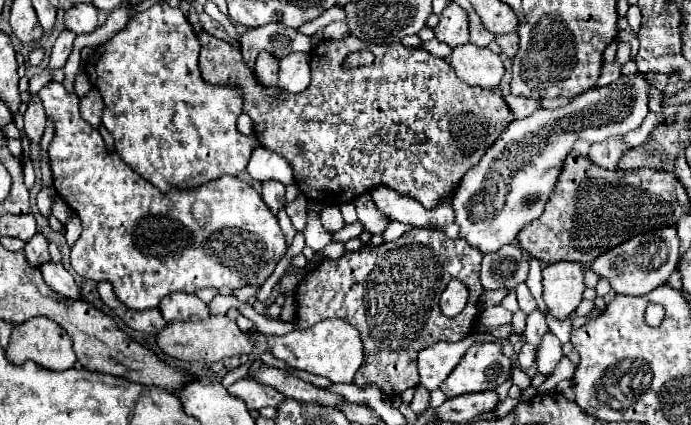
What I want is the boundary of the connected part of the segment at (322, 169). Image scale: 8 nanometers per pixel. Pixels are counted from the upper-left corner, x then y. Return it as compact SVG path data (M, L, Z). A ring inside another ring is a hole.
M200 33L200 73L202 79L210 85L234 85L242 87L242 111L246 111L254 123L254 135L260 145L282 155L294 169L294 179L300 191L310 199L322 205L328 203L348 203L358 195L386 185L400 195L408 195L422 203L426 209L434 209L452 197L458 189L462 177L478 165L482 153L498 139L498 133L514 121L514 115L508 107L500 89L482 89L472 87L460 81L446 59L430 55L422 47L404 47L402 43L394 45L366 45L354 35L348 35L344 41L322 41L310 53L312 81L302 93L286 93L278 87L264 87L256 81L252 69L244 63L240 49L230 43L216 39L208 33ZM368 49L376 53L376 59L368 67L344 69L344 57L352 51Z

